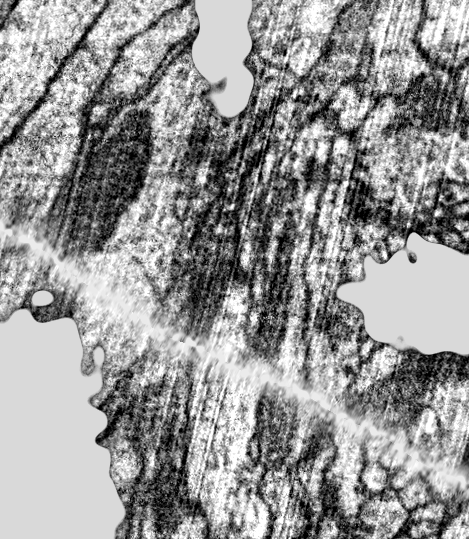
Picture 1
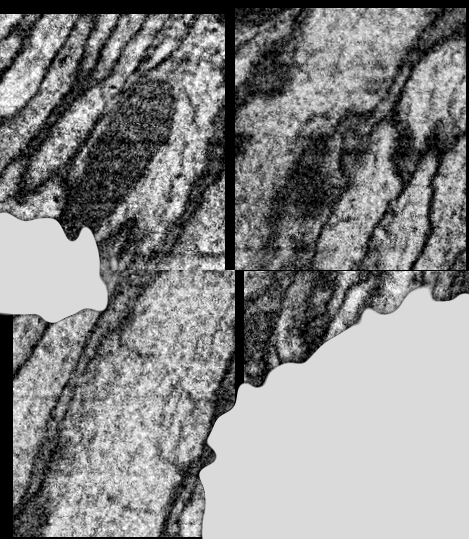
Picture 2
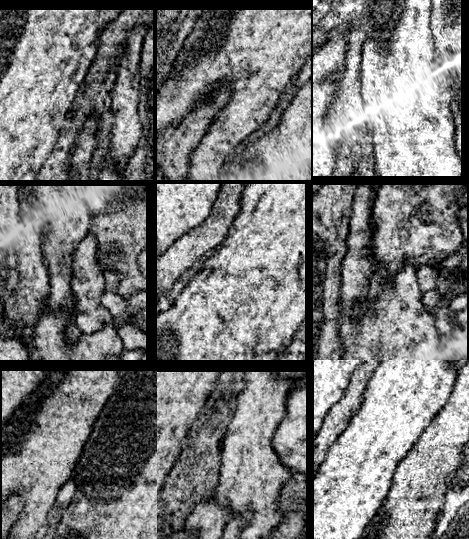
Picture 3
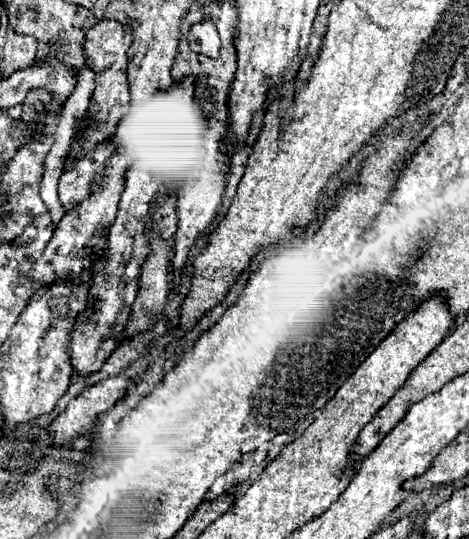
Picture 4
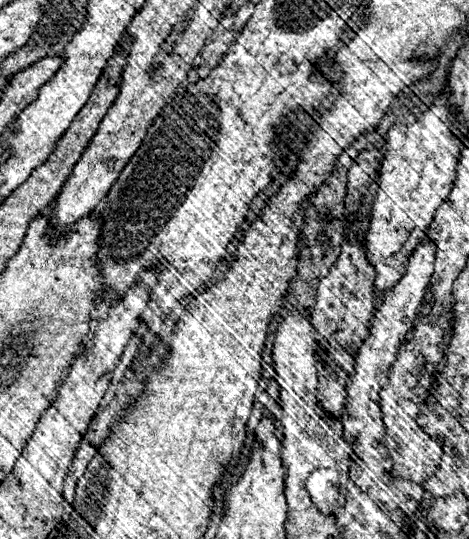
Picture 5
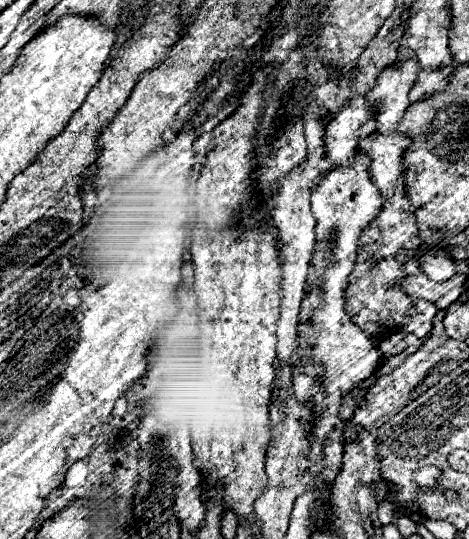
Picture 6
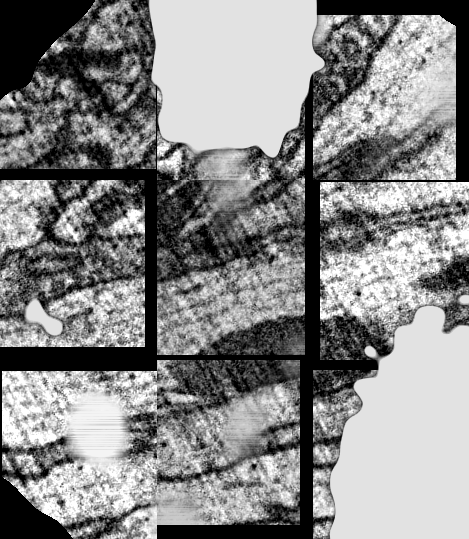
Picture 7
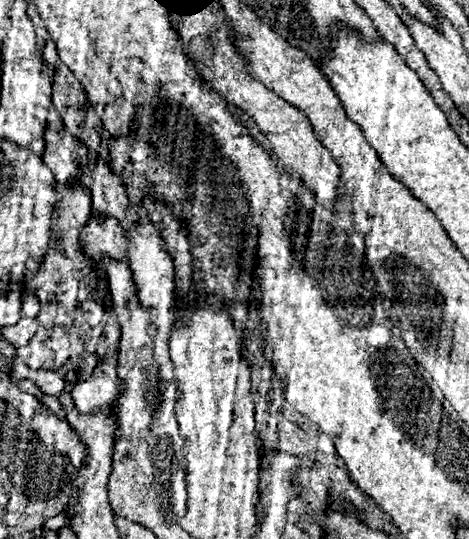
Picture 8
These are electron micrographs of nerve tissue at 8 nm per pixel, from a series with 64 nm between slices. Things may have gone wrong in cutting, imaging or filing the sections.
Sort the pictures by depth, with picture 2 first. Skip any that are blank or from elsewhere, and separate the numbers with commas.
2, 5, 4, 7, 3, 1, 8, 6

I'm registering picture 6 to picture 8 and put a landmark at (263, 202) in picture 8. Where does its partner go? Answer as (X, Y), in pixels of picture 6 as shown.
(185, 163)

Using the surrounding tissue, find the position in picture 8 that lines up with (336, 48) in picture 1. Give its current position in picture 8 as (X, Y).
(86, 114)

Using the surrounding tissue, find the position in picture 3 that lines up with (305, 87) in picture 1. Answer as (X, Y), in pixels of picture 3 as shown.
(166, 493)

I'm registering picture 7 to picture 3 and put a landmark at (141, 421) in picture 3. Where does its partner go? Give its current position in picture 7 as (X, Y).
(282, 349)

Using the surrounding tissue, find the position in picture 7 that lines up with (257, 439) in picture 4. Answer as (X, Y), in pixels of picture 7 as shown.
(159, 385)

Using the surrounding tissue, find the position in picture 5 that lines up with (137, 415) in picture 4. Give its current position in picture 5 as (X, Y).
(320, 103)

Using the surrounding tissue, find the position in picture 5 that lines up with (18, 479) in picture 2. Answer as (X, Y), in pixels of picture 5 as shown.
(53, 508)

